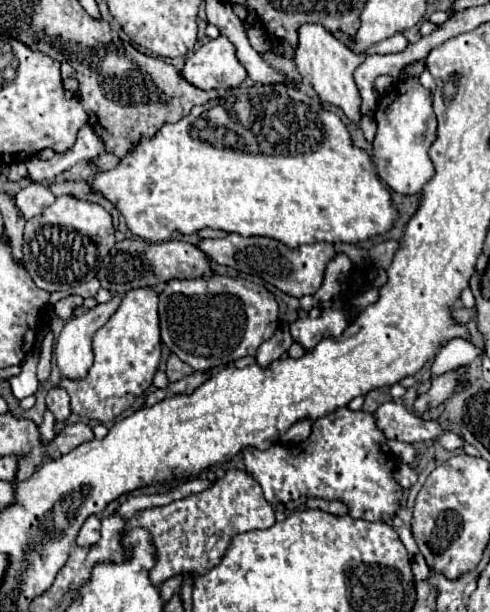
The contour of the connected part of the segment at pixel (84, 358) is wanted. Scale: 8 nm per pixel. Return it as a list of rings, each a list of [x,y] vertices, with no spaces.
[[[113,296],[107,304],[97,304],[83,316],[71,318],[59,334],[55,356],[61,378],[83,380],[93,366],[93,334],[113,316],[121,304],[119,296]]]

